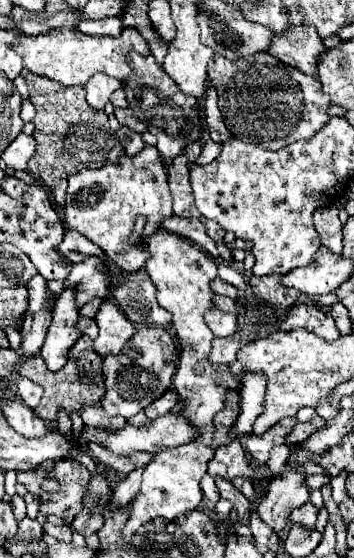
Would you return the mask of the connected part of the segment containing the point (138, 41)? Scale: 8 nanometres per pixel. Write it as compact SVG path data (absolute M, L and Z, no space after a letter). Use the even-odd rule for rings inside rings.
M55 28L49 30L47 34L21 38L19 46L21 46L25 70L37 76L47 76L49 80L55 80L61 86L83 86L87 78L91 78L97 72L123 80L131 72L131 68L127 68L129 50L135 48L135 52L139 54L149 54L149 46L145 38L141 38L141 34L133 28L125 28L119 38L107 38L107 36L95 38L95 36L81 34L75 28Z

